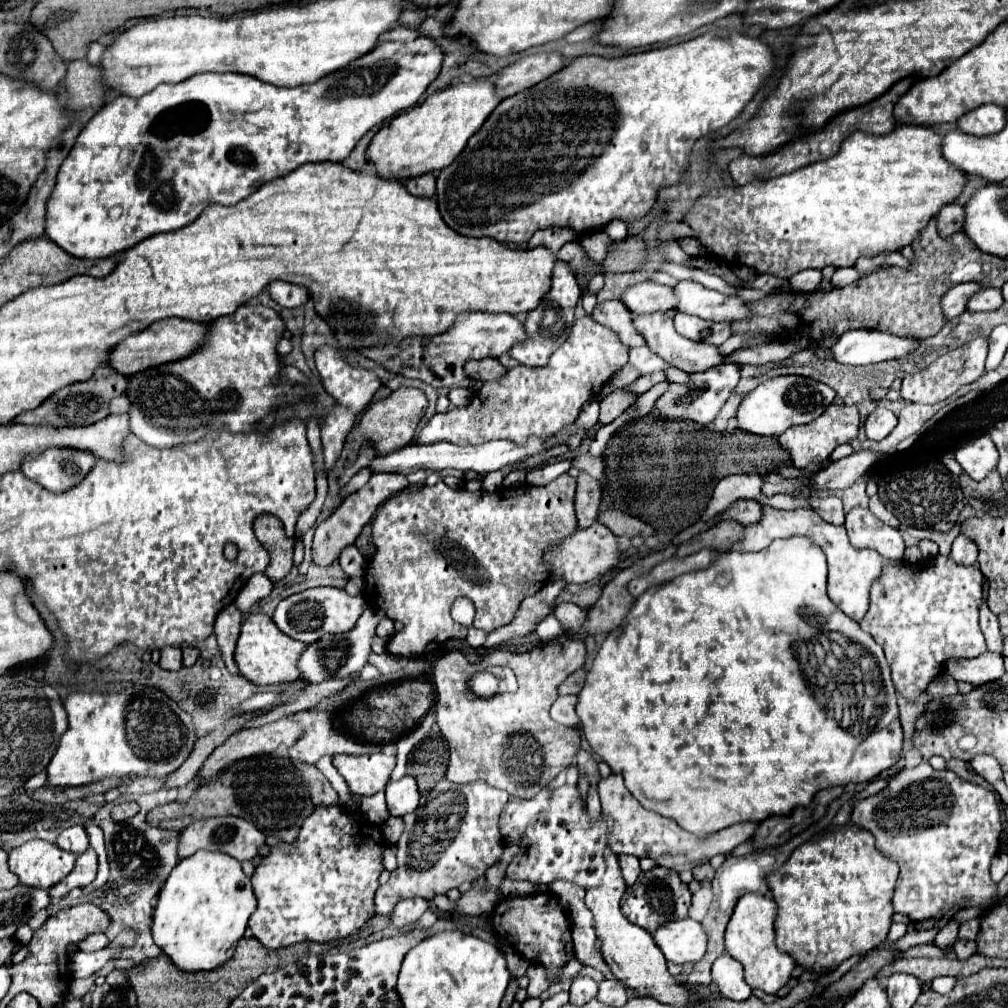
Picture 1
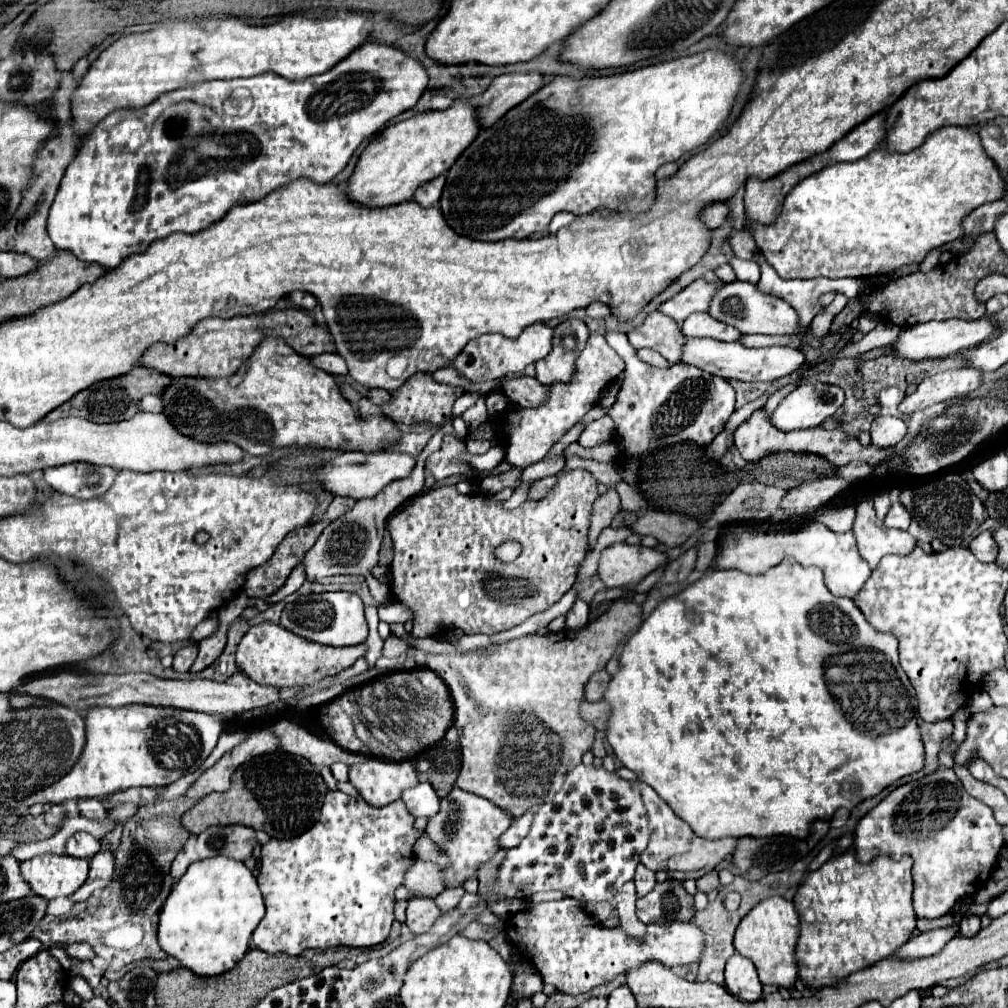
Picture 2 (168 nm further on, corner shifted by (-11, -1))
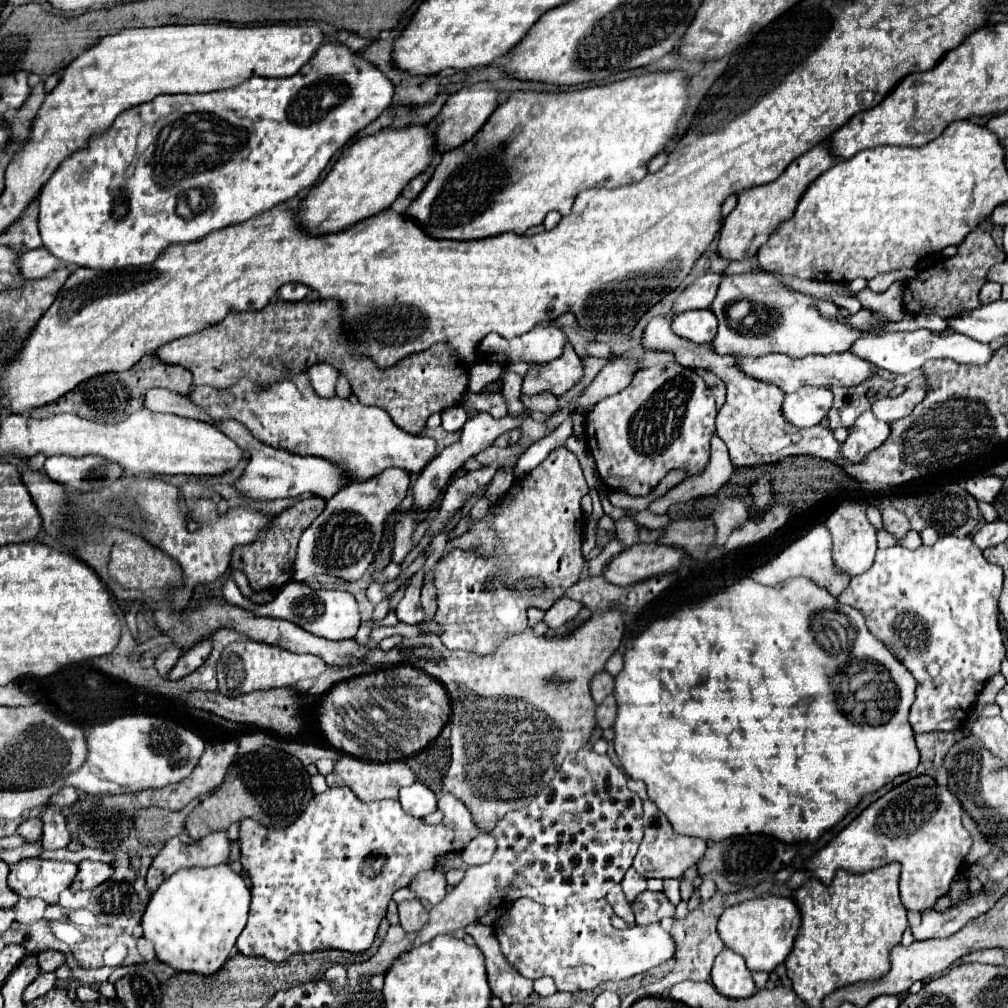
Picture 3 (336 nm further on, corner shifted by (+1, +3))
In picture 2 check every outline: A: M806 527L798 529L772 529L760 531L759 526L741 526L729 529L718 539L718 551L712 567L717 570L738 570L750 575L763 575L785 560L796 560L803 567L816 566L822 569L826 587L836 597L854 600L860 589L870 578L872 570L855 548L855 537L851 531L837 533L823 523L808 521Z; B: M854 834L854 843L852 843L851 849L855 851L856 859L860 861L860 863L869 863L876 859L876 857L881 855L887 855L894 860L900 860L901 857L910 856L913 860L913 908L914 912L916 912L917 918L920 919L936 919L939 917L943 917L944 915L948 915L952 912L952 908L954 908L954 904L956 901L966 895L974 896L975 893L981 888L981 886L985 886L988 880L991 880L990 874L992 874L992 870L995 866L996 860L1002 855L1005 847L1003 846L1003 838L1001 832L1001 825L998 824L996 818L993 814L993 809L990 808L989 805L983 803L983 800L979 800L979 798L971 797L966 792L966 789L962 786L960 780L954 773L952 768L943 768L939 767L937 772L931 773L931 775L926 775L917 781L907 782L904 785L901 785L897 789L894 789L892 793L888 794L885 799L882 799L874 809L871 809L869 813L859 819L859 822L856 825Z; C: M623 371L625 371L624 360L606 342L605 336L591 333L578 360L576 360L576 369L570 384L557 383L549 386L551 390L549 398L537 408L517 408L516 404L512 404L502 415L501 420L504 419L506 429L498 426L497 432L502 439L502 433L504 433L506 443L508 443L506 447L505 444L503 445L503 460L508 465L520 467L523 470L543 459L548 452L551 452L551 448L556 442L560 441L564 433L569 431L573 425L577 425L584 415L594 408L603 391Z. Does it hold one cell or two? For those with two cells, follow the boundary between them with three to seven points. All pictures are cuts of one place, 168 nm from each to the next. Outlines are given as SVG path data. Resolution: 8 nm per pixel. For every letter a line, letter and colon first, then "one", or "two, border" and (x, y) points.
A: one
B: one
C: one

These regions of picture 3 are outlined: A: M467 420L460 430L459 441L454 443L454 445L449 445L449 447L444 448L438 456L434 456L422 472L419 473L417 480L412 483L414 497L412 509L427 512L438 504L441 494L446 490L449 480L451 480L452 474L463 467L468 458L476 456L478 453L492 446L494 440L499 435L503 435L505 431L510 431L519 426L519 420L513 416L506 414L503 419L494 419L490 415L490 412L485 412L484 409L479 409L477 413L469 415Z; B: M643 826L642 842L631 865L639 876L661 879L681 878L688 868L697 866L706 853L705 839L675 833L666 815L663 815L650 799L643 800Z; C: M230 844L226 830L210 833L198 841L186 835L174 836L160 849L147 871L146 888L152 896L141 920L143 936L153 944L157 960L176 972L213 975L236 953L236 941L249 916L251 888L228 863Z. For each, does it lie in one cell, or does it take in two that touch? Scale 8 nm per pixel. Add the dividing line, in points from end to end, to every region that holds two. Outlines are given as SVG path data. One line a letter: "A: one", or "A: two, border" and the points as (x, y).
A: one
B: one
C: two, border (227, 862), (180, 868), (168, 876), (152, 892)

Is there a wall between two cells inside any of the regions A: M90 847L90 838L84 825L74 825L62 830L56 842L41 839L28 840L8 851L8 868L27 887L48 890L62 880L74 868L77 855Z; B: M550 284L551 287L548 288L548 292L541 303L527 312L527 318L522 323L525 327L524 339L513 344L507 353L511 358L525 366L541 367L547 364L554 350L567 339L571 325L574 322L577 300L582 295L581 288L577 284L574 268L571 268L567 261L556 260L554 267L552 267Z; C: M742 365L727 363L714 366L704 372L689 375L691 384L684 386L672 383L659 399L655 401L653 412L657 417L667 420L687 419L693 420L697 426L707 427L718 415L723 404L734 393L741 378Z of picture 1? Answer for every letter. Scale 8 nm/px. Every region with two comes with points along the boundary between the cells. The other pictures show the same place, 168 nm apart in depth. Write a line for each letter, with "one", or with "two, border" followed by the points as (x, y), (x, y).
A: two, border (53, 843), (65, 850), (76, 855)
B: one
C: one

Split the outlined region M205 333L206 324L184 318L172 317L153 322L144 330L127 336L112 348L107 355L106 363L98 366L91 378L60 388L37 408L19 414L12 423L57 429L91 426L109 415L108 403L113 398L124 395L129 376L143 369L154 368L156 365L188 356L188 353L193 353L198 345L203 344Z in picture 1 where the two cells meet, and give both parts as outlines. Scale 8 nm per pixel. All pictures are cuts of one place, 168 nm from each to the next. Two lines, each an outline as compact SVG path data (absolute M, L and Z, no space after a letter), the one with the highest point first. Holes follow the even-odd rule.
M165 318L158 322L153 322L144 330L134 332L127 336L122 342L109 351L106 366L110 366L123 376L132 376L143 369L154 368L156 365L166 364L175 361L180 357L188 356L193 353L198 345L203 344L206 333L206 324L184 318Z
M104 363L93 371L91 378L60 388L48 396L37 408L19 414L12 420L12 423L57 429L91 426L109 415L108 403L113 398L124 395L124 389L127 388L127 378L128 376L123 376Z

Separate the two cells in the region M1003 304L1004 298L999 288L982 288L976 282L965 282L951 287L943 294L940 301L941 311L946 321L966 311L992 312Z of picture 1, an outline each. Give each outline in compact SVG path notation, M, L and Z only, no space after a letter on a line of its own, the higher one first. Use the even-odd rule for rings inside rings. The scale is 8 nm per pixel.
M965 282L951 287L945 292L940 301L944 320L949 321L966 312L967 301L970 296L982 289L979 283Z
M982 288L970 296L970 300L966 304L966 311L971 313L992 312L1003 304L1004 298L999 288Z

